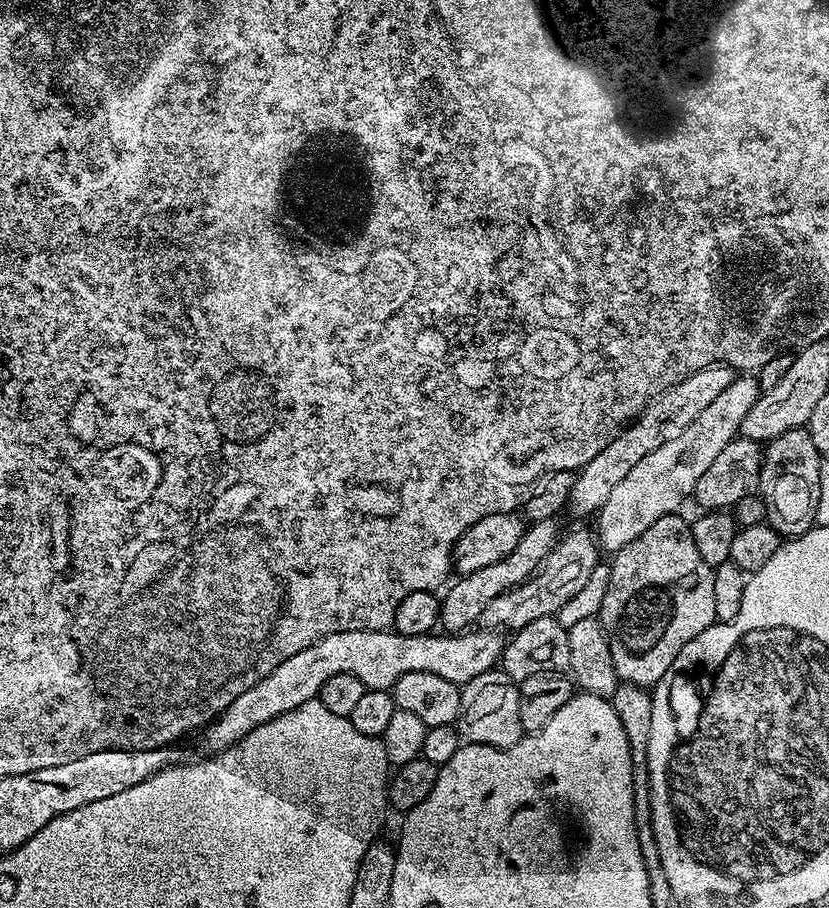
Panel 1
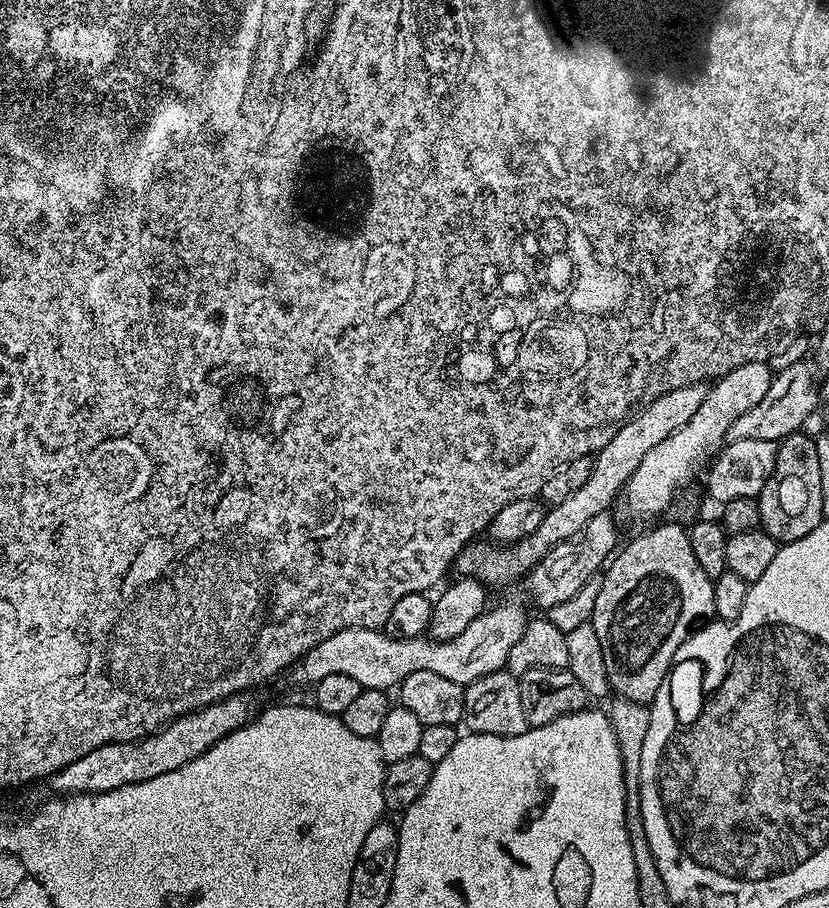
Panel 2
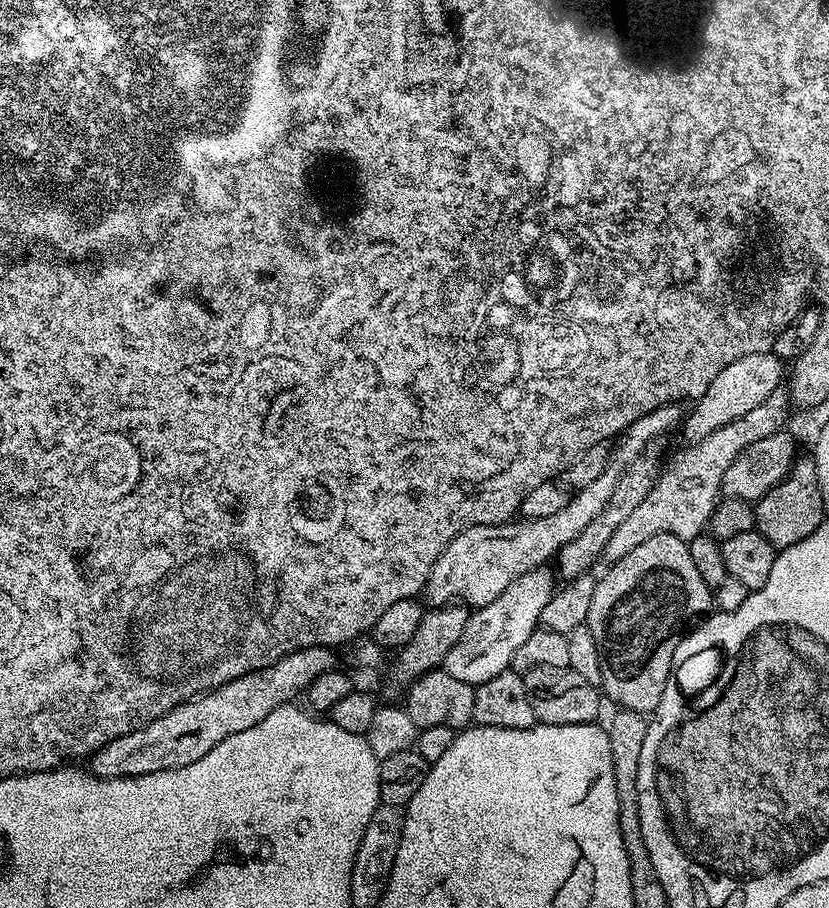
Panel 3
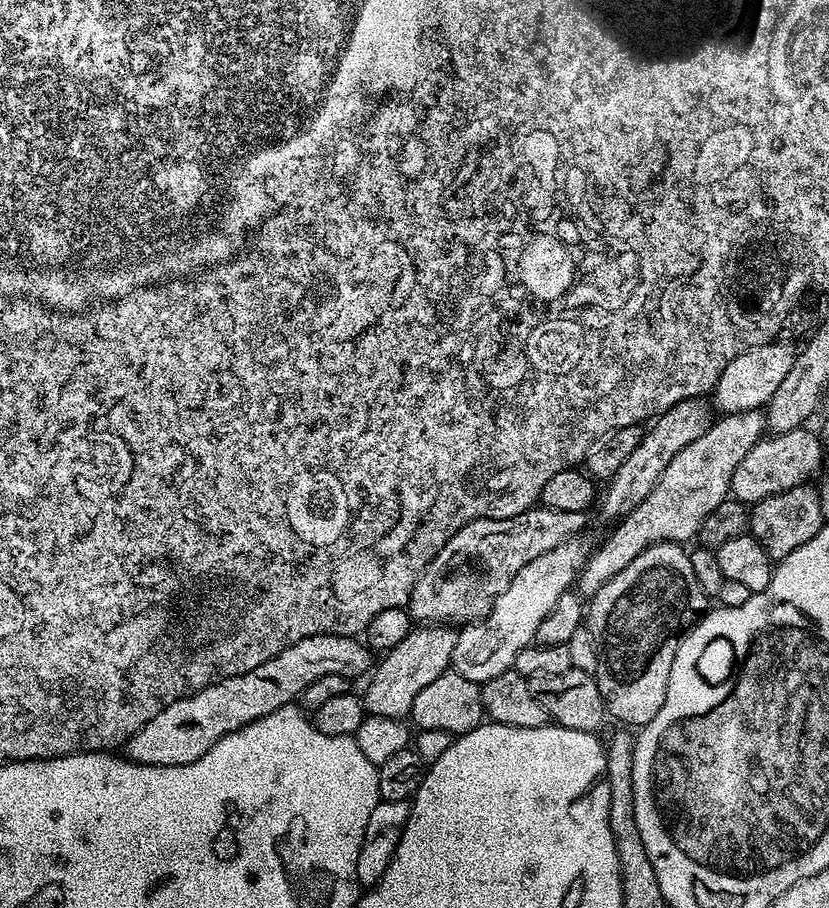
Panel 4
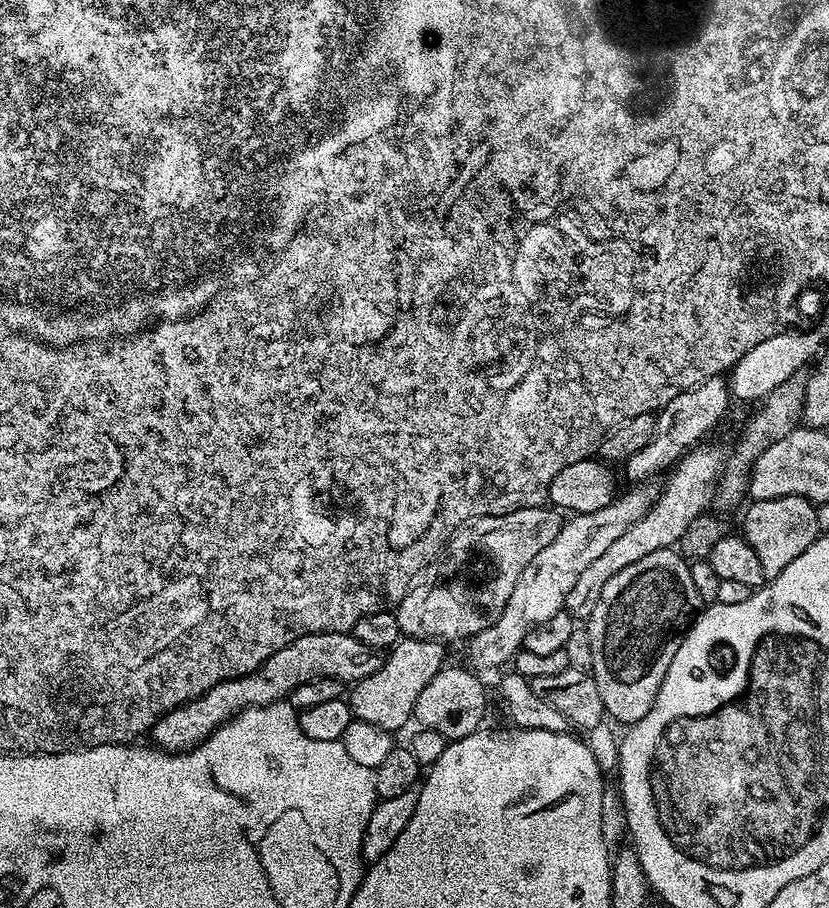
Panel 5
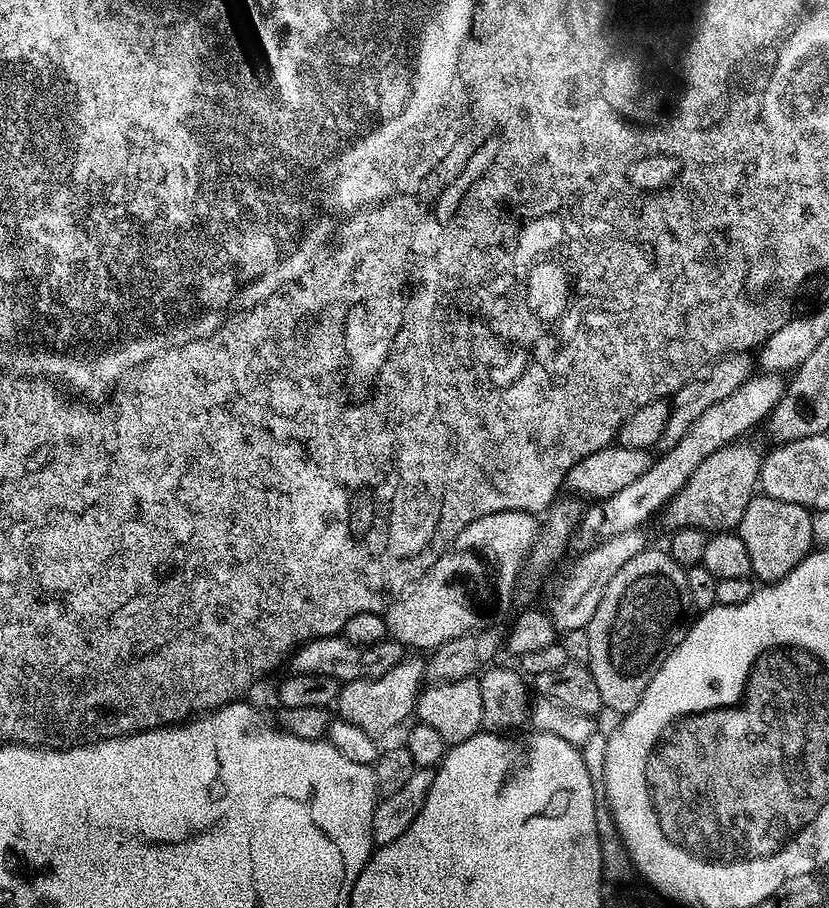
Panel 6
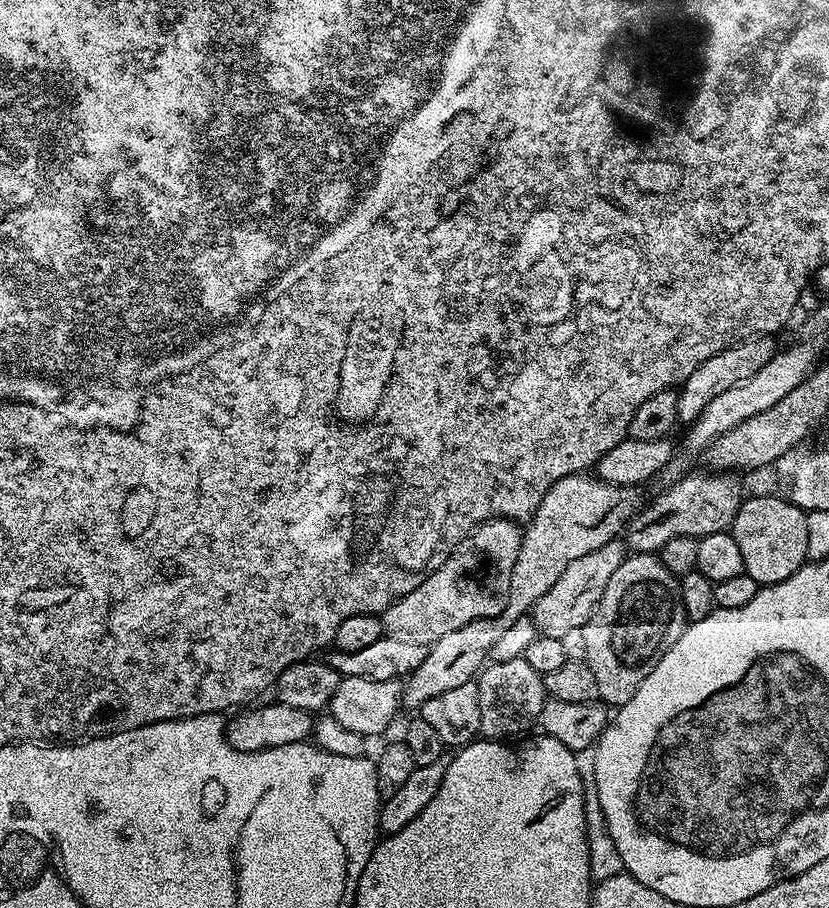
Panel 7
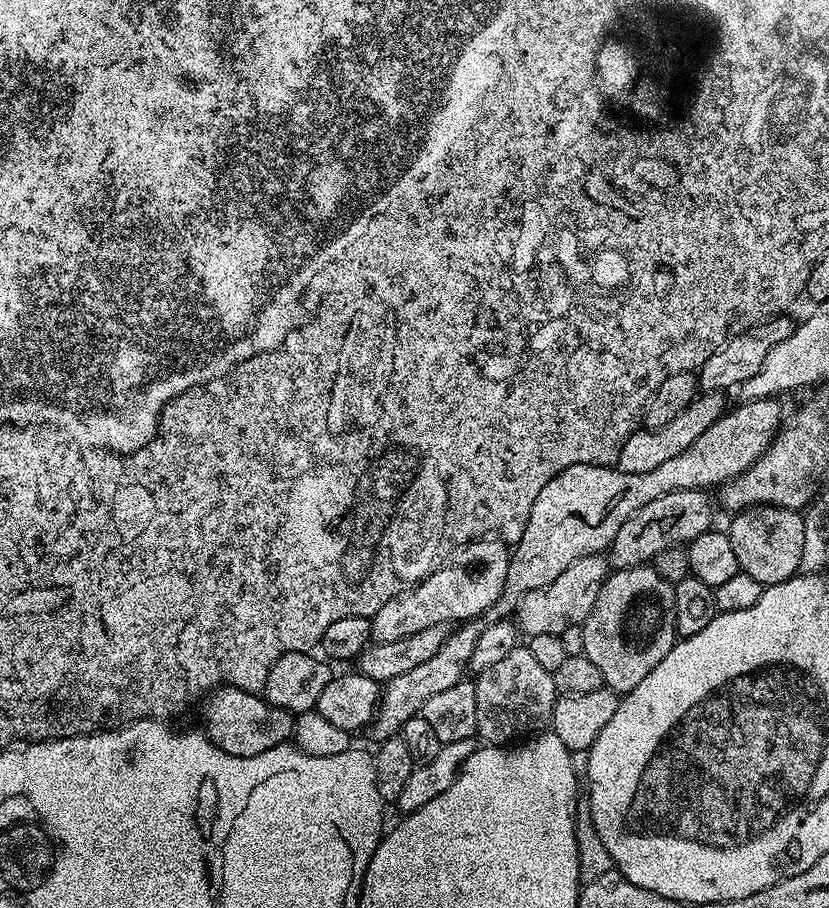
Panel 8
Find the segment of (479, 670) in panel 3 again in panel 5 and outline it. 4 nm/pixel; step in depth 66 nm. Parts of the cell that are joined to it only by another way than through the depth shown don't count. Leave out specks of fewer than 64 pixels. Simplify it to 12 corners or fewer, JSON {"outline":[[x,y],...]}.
{"outline":[[661,485],[575,514],[522,570],[498,622],[467,641],[473,669],[500,668],[531,628],[654,506]]}

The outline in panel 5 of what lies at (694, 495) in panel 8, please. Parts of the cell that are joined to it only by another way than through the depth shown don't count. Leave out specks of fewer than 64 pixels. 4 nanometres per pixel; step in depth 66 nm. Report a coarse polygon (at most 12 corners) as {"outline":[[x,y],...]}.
{"outline":[[803,371],[759,401],[716,481],[739,509],[752,463],[801,423]]}

